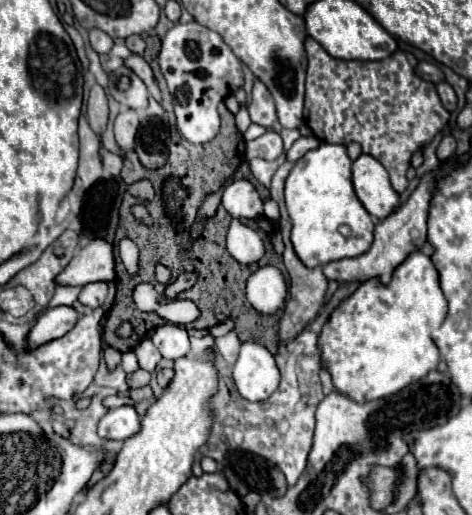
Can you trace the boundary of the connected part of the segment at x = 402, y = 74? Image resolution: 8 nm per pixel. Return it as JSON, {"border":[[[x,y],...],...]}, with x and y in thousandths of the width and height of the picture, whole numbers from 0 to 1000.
{"border":[[[661,72],[644,80],[644,91],[653,103],[653,146],[648,146],[653,184],[644,204],[648,243],[686,278],[716,278],[716,282],[720,278],[733,282],[742,274],[763,278],[771,297],[788,301],[818,324],[835,371],[852,375],[860,367],[860,332],[869,324],[873,301],[890,289],[903,289],[915,278],[915,270],[949,243],[953,231],[953,219],[936,208],[928,192],[924,169],[915,165],[911,173],[907,157],[886,153],[886,146],[877,146],[877,122],[852,99],[809,118],[729,118],[699,111],[682,95],[682,87]]]}

